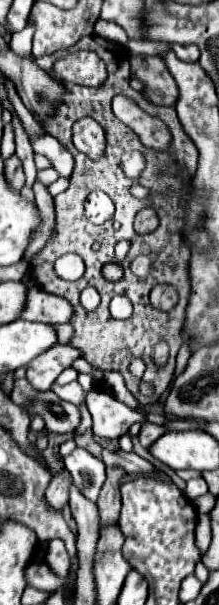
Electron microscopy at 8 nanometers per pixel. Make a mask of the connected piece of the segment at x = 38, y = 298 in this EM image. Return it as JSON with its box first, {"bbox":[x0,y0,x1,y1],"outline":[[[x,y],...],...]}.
{"bbox":[19,286,71,324],"outline":[[[29,286],[27,290],[27,300],[25,300],[25,310],[19,316],[21,320],[31,320],[31,322],[47,322],[47,324],[65,324],[71,320],[71,306],[67,300],[45,294],[37,290],[35,286]]]}

